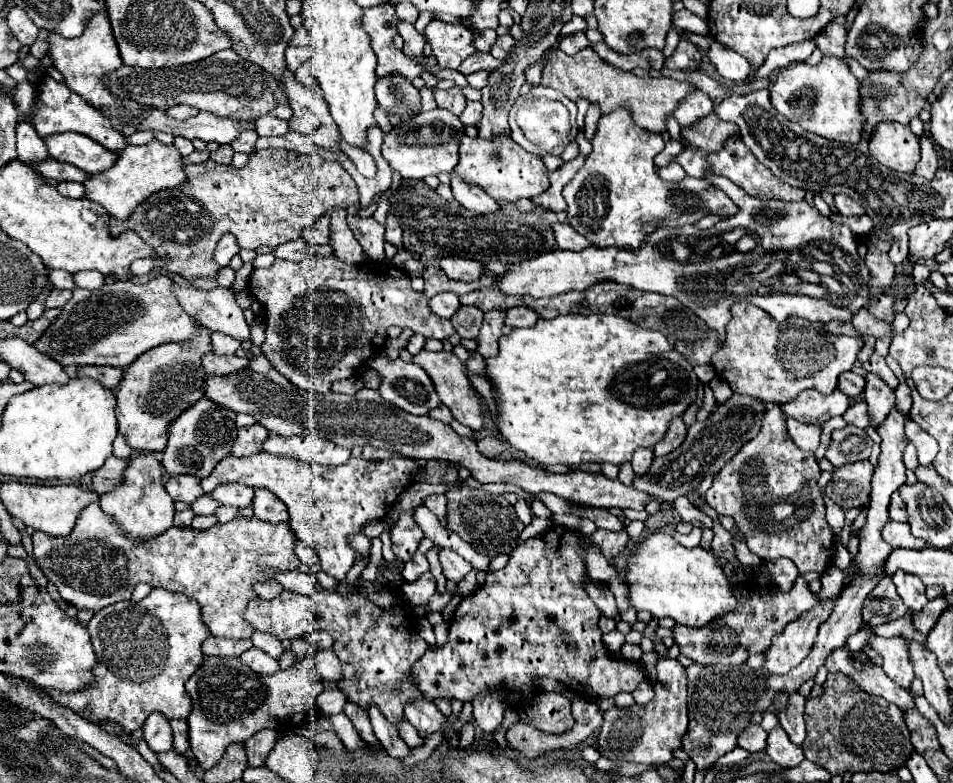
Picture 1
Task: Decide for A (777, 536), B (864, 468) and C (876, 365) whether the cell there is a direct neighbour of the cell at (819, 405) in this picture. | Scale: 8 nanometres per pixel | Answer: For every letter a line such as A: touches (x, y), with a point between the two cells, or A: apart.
A: touches (781, 411)
B: apart
C: apart

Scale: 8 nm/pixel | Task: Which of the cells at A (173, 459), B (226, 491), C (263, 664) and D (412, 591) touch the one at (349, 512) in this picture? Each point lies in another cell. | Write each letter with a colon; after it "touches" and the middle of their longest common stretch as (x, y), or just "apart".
A: touches (215, 465)
B: touches (235, 482)
C: apart
D: apart

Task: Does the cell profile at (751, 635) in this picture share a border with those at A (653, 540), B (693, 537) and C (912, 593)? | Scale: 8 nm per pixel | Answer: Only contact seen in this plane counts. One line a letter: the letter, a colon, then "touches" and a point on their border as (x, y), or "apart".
A: touches (720, 614)
B: apart
C: apart

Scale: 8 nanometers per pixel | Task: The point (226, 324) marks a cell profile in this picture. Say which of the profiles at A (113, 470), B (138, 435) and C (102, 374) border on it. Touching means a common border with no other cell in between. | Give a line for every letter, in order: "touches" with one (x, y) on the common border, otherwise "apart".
A: apart
B: touches (205, 327)
C: apart

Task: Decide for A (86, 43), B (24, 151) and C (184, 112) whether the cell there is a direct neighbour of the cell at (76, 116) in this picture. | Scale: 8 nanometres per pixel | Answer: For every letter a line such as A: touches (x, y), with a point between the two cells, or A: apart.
A: touches (96, 109)
B: touches (36, 130)
C: apart

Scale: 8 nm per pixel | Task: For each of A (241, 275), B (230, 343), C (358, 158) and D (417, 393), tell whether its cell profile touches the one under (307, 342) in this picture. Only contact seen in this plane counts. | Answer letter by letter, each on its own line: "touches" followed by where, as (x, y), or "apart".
A: touches (249, 279)
B: apart
C: apart
D: touches (374, 355)

